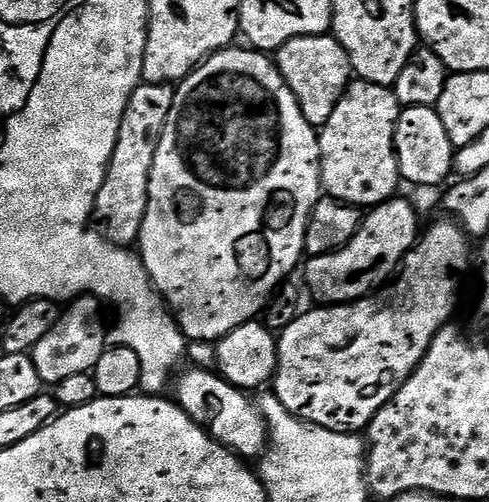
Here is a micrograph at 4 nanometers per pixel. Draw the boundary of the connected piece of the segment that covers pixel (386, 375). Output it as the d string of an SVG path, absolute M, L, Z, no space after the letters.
M443 218L440 224L433 225L428 232L426 229L420 235L415 247L403 257L403 263L397 275L386 286L372 292L370 296L362 296L359 300L354 300L352 304L314 306L315 308L309 309L310 307L308 307L306 310L300 311L299 317L293 322L289 322L289 326L281 329L277 336L279 361L273 381L273 394L279 399L281 406L285 406L285 410L289 410L289 414L293 414L298 420L304 420L313 426L321 426L325 430L333 430L334 432L362 433L371 423L371 419L395 397L397 390L401 390L403 383L413 375L415 367L425 358L435 335L452 323L451 315L454 314L455 307L459 304L459 291L463 288L463 279L466 278L470 268L472 271L472 241L458 223Z

